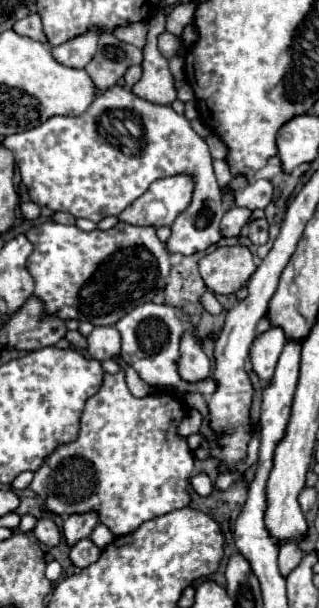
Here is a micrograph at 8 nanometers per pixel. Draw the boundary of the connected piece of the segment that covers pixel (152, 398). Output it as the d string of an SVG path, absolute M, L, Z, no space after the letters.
M119 371L115 375L105 375L103 379L103 385L99 389L97 395L93 395L85 409L83 409L83 415L81 415L81 431L79 431L79 437L77 441L69 443L69 445L63 445L59 449L55 449L47 461L35 471L35 477L29 485L29 489L33 489L41 499L45 499L45 507L51 509L53 513L59 513L59 515L71 515L71 513L85 513L85 511L97 511L99 513L99 521L113 533L113 535L127 535L127 533L133 533L139 525L143 525L145 521L149 519L155 519L159 515L165 515L169 511L175 511L175 509L183 509L189 505L189 493L187 493L187 483L189 483L189 475L193 471L193 453L191 449L187 447L187 441L185 437L177 437L177 425L181 423L181 419L187 415L187 405L173 397L171 393L159 393L159 395L147 395L145 399L135 399L131 395L131 391L127 389L125 385L125 373Z

